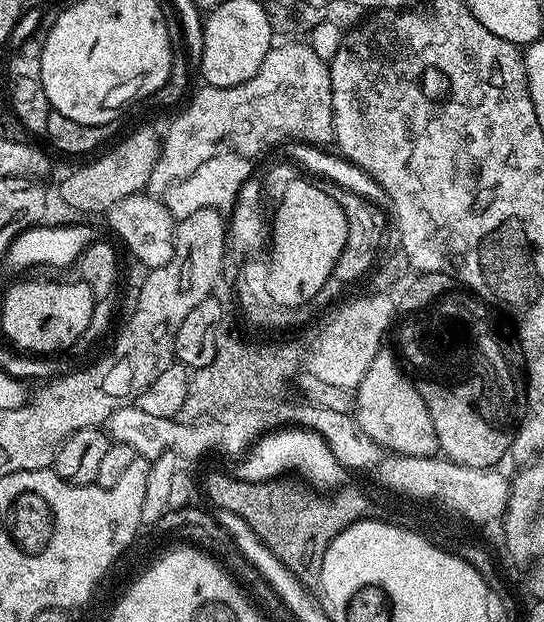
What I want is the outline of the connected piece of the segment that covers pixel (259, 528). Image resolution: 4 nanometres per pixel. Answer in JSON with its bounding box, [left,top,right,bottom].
[206,471,371,569]

